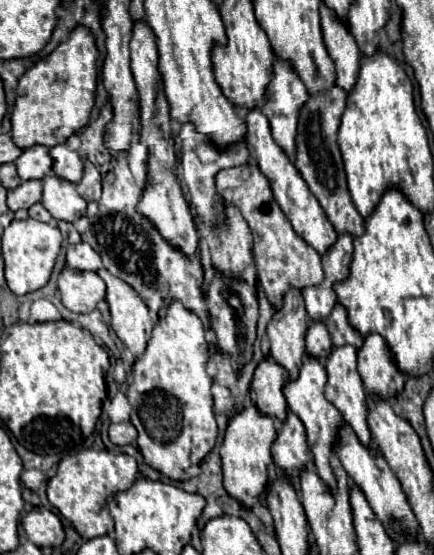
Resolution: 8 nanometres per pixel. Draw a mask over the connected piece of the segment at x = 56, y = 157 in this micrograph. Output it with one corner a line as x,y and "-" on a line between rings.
67,143
51,147
53,157
53,173
61,179
67,179
71,183
79,183
83,177
83,161
81,157
67,147

